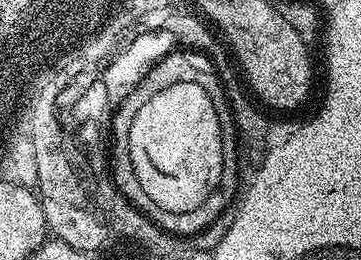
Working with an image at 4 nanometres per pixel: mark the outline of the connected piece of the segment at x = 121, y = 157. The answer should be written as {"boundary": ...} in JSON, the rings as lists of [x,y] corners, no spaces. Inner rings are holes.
{"boundary":[[[175,48],[159,59],[149,72],[135,84],[135,87],[127,93],[126,98],[117,103],[116,109],[113,111],[114,147],[110,150],[110,170],[114,173],[113,189],[121,193],[148,220],[170,234],[189,235],[200,233],[208,228],[235,201],[236,195],[239,193],[238,154],[232,148],[226,150],[226,159],[222,165],[221,184],[215,188],[212,196],[208,196],[208,200],[204,200],[204,204],[200,204],[200,208],[192,208],[192,212],[180,212],[179,214],[168,212],[164,208],[160,208],[160,204],[156,204],[156,200],[150,199],[148,192],[144,192],[140,180],[136,177],[136,168],[132,168],[132,152],[130,151],[132,120],[136,120],[136,112],[140,112],[140,108],[144,104],[148,104],[148,100],[152,100],[152,96],[156,96],[156,92],[164,92],[164,88],[172,88],[174,74],[186,74],[186,78],[198,78],[200,88],[204,88],[204,92],[208,92],[208,100],[212,100],[212,108],[216,108],[218,115],[226,116],[231,113],[223,79],[218,70],[215,69],[214,63],[205,54],[193,48]],[[234,193],[236,193],[235,198]]]}

